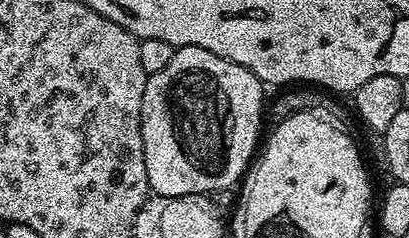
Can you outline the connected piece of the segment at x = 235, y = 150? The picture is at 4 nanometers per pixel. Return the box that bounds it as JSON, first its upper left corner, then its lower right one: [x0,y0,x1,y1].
[141,47,265,197]

